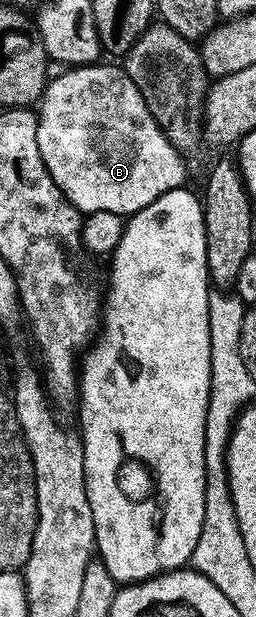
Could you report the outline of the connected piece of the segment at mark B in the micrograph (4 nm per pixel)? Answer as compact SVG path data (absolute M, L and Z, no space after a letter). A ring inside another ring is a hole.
M100 64L69 68L69 73L56 78L53 76L47 82L38 102L38 149L42 151L42 159L54 183L58 183L62 195L66 195L68 202L81 214L110 211L131 215L154 203L154 199L166 195L166 191L185 184L185 158L170 143L170 139L166 139L159 123L146 107L138 87L123 68Z

